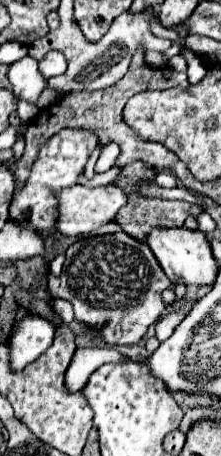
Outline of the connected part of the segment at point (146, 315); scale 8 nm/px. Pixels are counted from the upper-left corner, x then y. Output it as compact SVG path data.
M124 231L78 239L66 251L64 271L58 277L48 275L50 295L70 301L76 319L96 329L106 345L138 343L148 327L166 313L166 305L160 299L166 287L174 287L178 299L184 297L186 285L172 285L150 247Z

